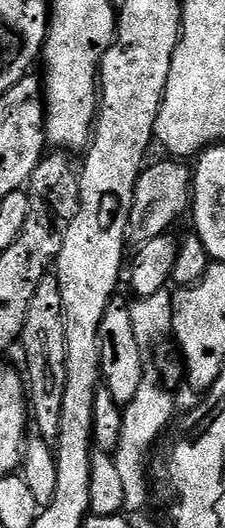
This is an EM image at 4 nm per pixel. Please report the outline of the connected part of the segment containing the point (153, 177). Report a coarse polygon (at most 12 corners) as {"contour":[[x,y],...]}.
{"contour":[[178,159],[138,177],[126,239],[165,234],[192,205],[192,169]]}

